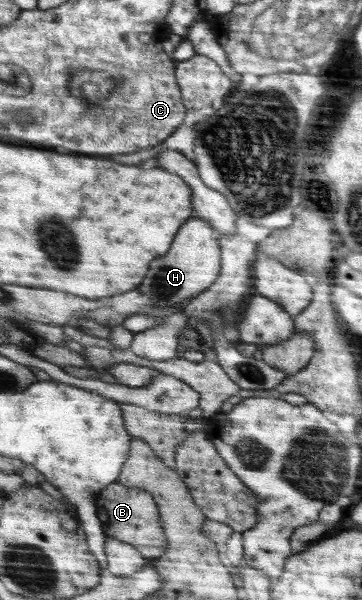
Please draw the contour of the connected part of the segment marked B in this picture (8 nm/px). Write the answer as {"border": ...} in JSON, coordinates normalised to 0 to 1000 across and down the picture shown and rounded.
{"border":[[[323,803],[285,813],[268,827],[271,860],[285,887],[301,893],[365,907],[409,935],[434,932],[464,917],[459,883],[450,883],[436,842],[417,822],[392,813],[356,813]]]}

